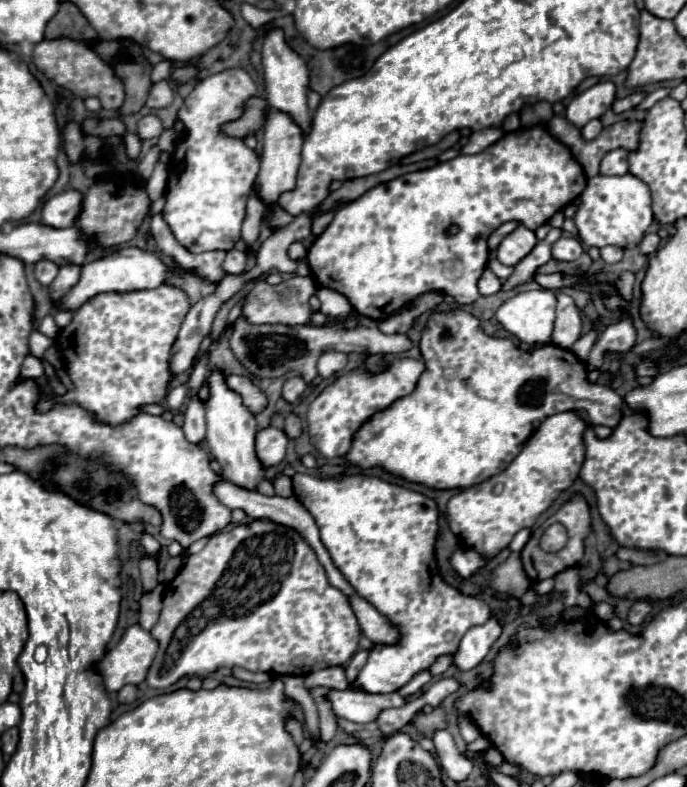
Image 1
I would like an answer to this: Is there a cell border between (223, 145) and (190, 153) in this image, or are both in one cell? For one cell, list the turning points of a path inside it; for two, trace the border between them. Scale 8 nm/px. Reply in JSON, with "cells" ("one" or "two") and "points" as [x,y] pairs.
{"cells":"one","points":[[206,159]]}

